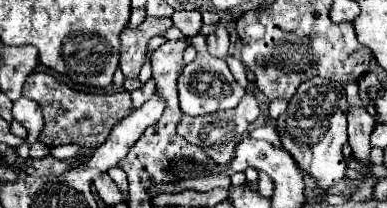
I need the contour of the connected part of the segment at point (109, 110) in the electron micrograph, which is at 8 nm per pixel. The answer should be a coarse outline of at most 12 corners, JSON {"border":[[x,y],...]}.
{"border":[[31,73],[23,95],[45,115],[39,141],[99,147],[131,95],[79,93]]}

